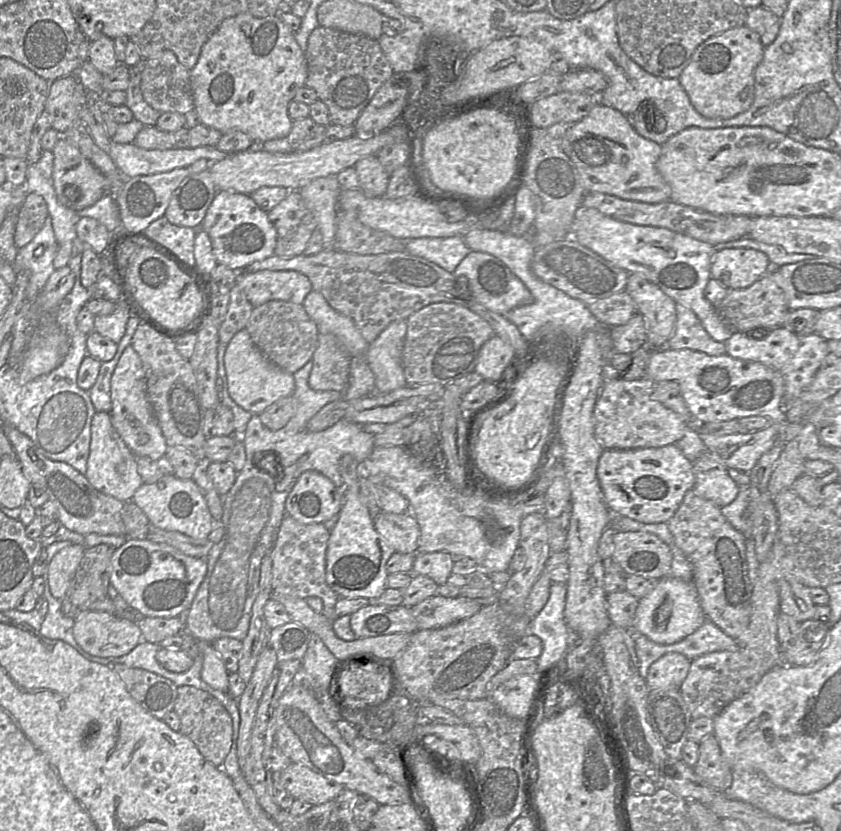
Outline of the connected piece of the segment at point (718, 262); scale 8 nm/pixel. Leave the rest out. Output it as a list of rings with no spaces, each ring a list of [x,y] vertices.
[[[723,248],[714,251],[711,278],[727,289],[744,289],[770,271],[770,261],[763,252],[749,248]]]

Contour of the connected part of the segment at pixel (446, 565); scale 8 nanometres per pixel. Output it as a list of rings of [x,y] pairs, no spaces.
[[[448,552],[415,553],[412,574],[428,576],[437,585],[443,585],[452,573],[455,559]]]

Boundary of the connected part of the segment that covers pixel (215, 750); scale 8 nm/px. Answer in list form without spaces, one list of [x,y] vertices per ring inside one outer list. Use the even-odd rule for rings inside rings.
[[[178,687],[174,711],[178,714],[180,733],[189,738],[202,756],[212,765],[221,768],[232,746],[232,719],[222,703],[210,693],[191,687]]]

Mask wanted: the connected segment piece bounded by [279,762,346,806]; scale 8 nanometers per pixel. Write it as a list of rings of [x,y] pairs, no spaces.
[[[292,762],[280,773],[285,788],[294,796],[313,806],[335,800],[346,788],[307,766]]]

